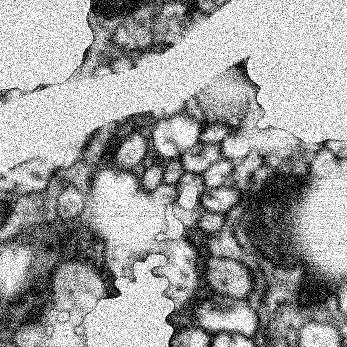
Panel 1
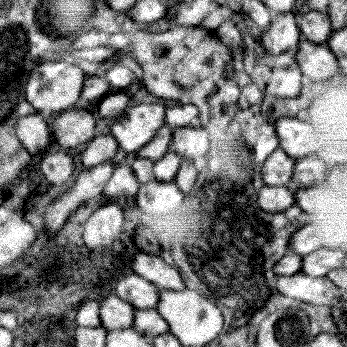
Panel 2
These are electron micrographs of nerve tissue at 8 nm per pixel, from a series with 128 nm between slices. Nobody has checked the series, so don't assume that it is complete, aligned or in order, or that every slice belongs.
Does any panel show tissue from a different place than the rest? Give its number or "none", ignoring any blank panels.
none

